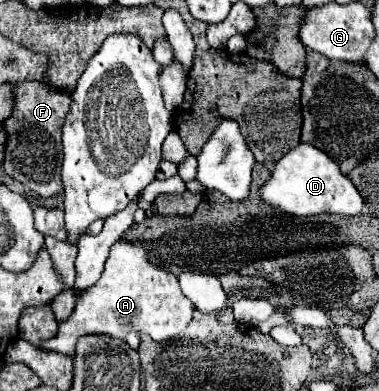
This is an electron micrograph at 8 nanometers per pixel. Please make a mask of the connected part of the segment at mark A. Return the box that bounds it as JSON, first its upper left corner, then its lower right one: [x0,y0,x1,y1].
[39,240,193,356]

